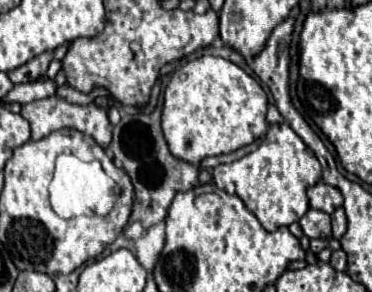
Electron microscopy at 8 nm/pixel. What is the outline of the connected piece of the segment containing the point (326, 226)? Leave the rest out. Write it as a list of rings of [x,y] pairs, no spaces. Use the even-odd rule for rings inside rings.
[[[308,209],[308,213],[300,219],[300,227],[304,235],[310,239],[330,239],[332,237],[330,215],[316,211],[316,209]]]

